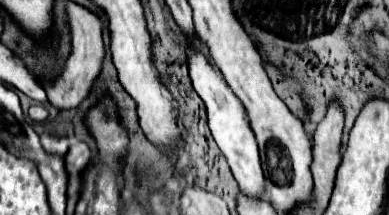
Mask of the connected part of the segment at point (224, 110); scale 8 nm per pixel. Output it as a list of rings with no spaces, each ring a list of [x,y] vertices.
[[[188,49],[188,63],[190,63],[188,67],[190,67],[190,79],[194,85],[194,91],[202,97],[202,101],[206,103],[206,109],[208,109],[208,127],[212,131],[212,137],[218,143],[220,151],[226,155],[228,165],[240,185],[240,191],[244,195],[254,197],[254,199],[264,199],[266,197],[266,181],[262,175],[258,145],[256,145],[250,125],[244,119],[242,101],[232,93],[232,89],[226,85],[220,71],[208,63],[208,59],[202,51]]]

